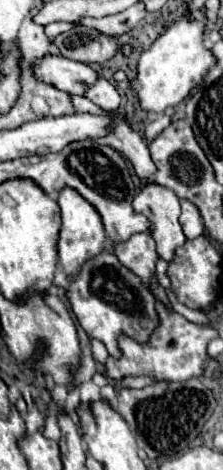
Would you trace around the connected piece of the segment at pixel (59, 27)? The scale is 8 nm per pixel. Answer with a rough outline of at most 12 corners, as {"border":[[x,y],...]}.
{"border":[[51,22],[45,26],[45,34],[53,40],[61,32],[69,31],[75,24]]}

